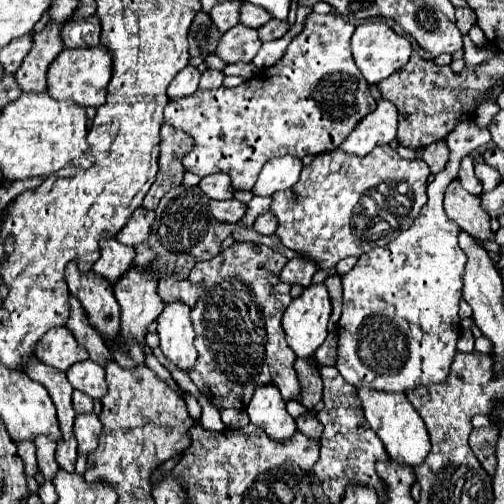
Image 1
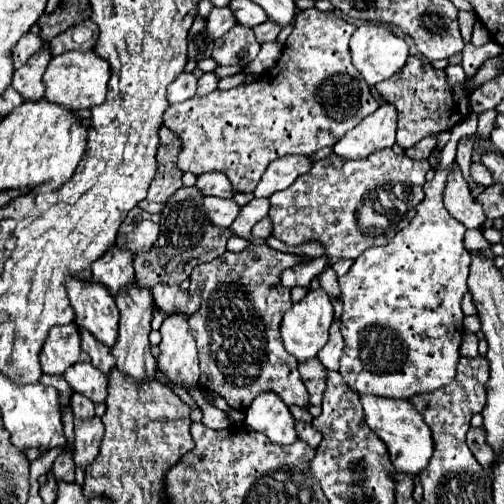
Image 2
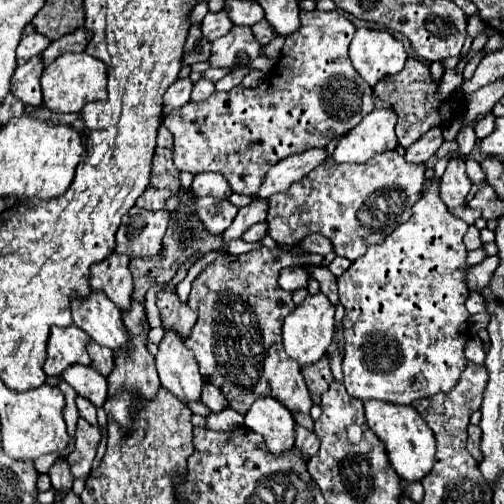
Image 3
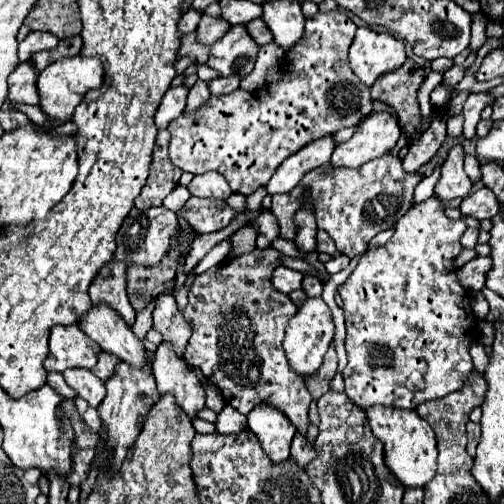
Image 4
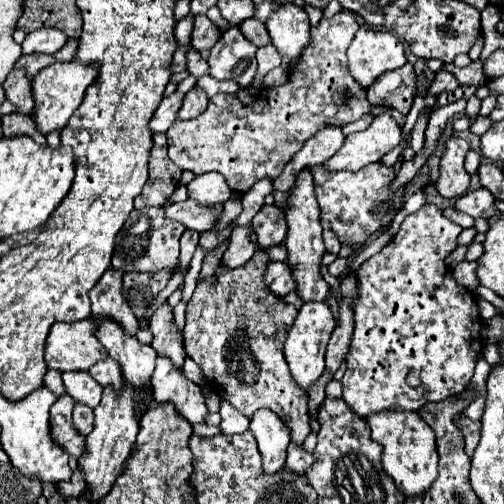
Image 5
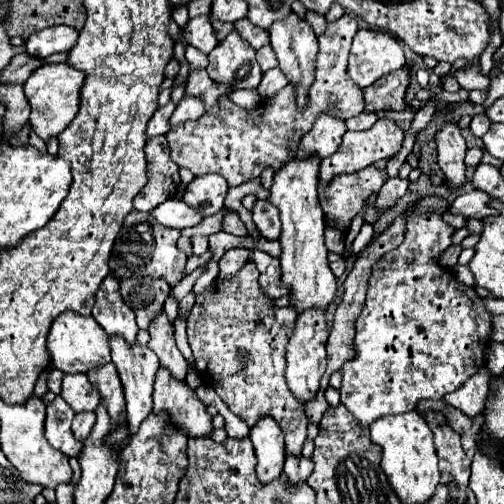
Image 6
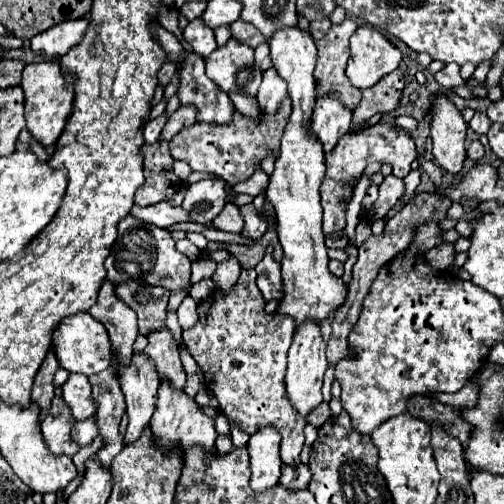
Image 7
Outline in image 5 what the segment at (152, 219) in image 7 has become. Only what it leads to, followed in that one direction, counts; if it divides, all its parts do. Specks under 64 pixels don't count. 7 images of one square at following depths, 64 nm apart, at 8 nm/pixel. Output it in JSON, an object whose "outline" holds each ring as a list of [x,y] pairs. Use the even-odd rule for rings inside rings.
{"outline":[[[184,200],[184,202],[174,202],[164,206],[164,216],[168,220],[178,220],[184,228],[196,230],[196,232],[206,232],[214,226],[222,206],[202,206],[196,200]]]}

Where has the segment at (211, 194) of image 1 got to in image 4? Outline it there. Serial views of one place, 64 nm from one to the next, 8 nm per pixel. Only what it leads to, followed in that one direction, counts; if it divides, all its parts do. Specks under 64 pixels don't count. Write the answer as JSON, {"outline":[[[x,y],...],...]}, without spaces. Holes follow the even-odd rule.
{"outline":[[[206,172],[206,174],[194,176],[194,180],[188,184],[188,190],[192,196],[198,196],[198,198],[226,200],[232,194],[226,178],[220,172]]]}

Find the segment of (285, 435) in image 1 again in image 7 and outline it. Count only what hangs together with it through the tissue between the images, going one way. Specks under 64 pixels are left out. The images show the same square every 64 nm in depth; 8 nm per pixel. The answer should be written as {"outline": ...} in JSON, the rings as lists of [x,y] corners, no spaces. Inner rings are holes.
{"outline":[[[264,428],[250,436],[248,442],[250,456],[250,488],[260,494],[278,484],[282,460],[280,460],[280,434],[276,428]]]}

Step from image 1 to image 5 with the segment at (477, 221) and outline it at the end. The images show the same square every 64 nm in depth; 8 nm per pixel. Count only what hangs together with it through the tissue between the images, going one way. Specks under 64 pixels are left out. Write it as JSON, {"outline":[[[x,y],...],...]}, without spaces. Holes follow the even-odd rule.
{"outline":[[[450,136],[444,144],[444,152],[440,158],[440,178],[436,188],[442,196],[462,196],[470,184],[470,176],[464,170],[464,156],[470,150],[468,142],[460,136]]]}

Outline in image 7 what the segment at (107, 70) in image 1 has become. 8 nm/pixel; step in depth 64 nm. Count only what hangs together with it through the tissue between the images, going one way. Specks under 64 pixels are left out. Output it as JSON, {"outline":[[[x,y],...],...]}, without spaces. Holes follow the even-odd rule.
{"outline":[[[38,62],[38,64],[26,64],[24,66],[24,118],[26,118],[26,130],[46,148],[56,144],[64,122],[72,110],[72,88],[68,88],[60,62]]]}

